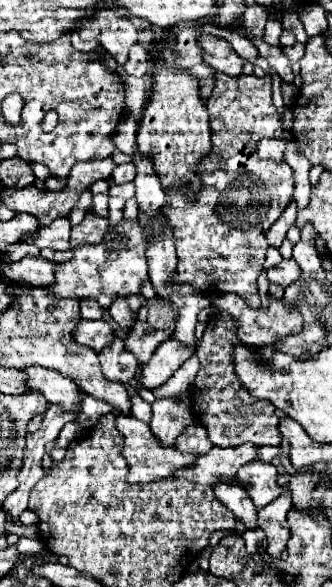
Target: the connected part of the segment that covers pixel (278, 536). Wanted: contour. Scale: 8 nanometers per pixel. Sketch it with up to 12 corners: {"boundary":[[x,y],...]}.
{"boundary":[[281,494],[259,510],[267,554],[281,558],[289,540],[285,516],[291,496]]}

